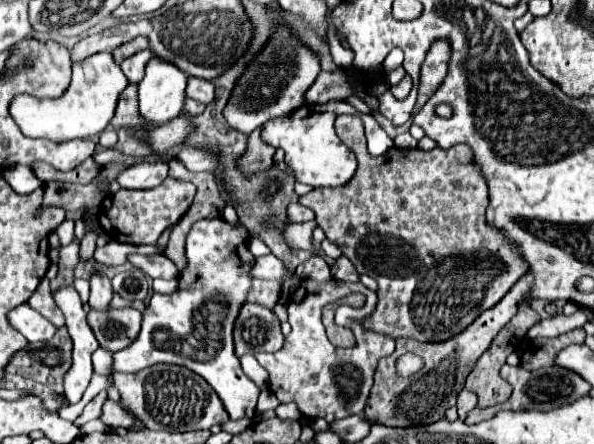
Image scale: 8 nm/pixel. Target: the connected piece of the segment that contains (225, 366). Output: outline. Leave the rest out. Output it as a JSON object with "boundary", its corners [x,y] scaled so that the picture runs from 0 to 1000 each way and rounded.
{"boundary":[[[350,491],[350,495],[333,495],[316,532],[313,532],[313,604],[300,617],[300,644],[296,658],[290,662],[256,662],[253,685],[242,698],[242,721],[239,721],[239,743],[232,761],[209,788],[192,797],[192,838],[232,838],[239,829],[249,829],[253,820],[279,815],[279,820],[300,820],[313,824],[327,838],[333,838],[370,892],[377,905],[380,928],[387,932],[387,946],[404,946],[404,941],[424,941],[431,928],[431,905],[438,874],[407,838],[404,815],[394,797],[394,725],[404,707],[404,694],[414,685],[418,658],[424,653],[424,599],[428,599],[428,577],[418,563],[418,514],[414,509],[394,509],[380,500],[377,491]]]}

